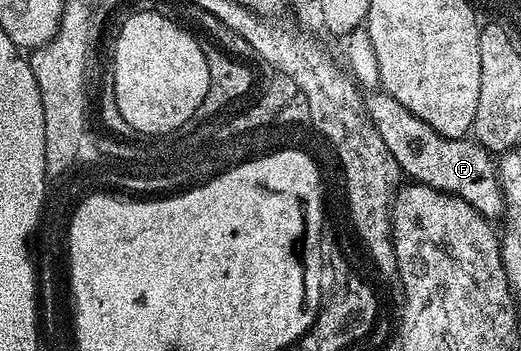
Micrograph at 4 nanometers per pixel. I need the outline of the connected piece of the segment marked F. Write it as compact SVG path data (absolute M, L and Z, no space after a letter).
M383 90L365 91L362 97L366 114L376 123L382 142L386 142L386 150L398 162L401 173L409 181L462 198L483 216L503 217L504 194L500 189L500 179L496 176L496 164L475 139L447 140Z

